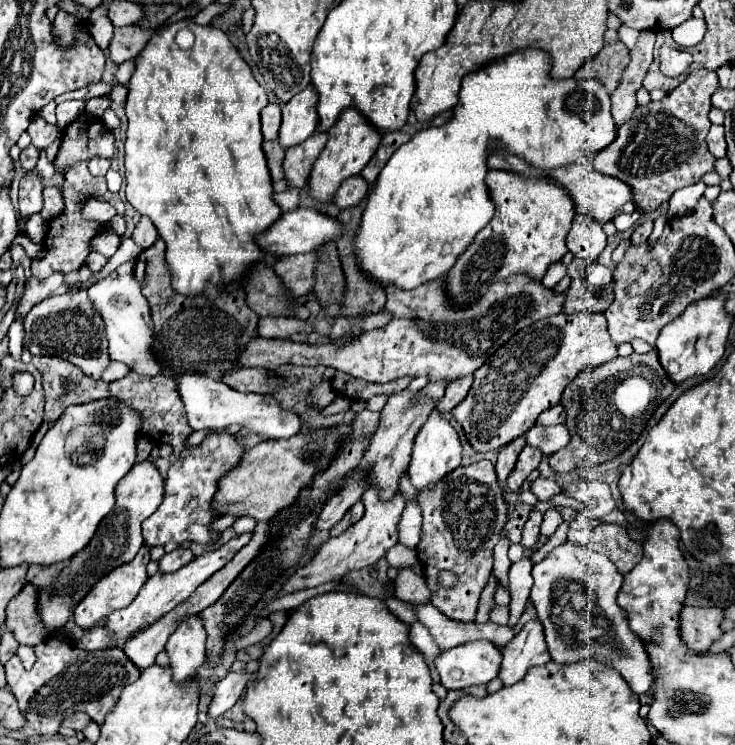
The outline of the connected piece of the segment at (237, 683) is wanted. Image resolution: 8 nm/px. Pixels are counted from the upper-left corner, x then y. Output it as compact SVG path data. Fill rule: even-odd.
M230 672L226 678L222 678L216 684L216 692L210 704L210 716L216 718L216 716L222 716L226 710L230 710L236 704L236 700L242 696L250 680L252 680L252 674L248 672Z

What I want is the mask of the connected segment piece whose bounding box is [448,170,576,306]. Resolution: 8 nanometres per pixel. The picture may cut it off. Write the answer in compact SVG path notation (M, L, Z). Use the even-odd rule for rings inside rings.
M490 170L486 178L496 214L448 272L448 294L458 306L474 304L490 284L510 274L524 272L542 278L546 268L568 252L566 234L576 216L572 198L552 182L528 182L528 178L516 178L506 170Z

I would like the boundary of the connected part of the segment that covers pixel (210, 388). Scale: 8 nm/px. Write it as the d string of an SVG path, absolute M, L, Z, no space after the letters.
M182 376L176 378L180 396L186 406L188 414L188 424L192 430L202 430L202 428L226 428L226 426L242 426L248 428L256 434L260 434L264 440L278 440L278 438L290 438L298 434L300 428L300 418L296 412L284 410L278 400L264 396L264 394L240 394L238 390L232 390L224 382L214 382L198 376Z

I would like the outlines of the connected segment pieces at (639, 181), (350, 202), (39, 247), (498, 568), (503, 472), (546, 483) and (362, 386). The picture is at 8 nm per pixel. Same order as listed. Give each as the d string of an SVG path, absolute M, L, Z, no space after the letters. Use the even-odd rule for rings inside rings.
M710 70L690 72L688 78L668 92L660 102L640 106L632 120L618 128L618 136L612 146L606 146L596 154L596 170L614 170L614 178L620 178L634 190L634 202L644 212L654 212L662 202L690 184L696 184L706 172L714 172L716 158L710 154L706 136L710 130L708 112L712 108L710 96L718 88L718 76Z
M360 174L358 176L350 176L350 178L346 178L340 184L340 188L336 190L336 194L332 196L332 202L340 210L352 208L352 206L356 206L364 198L366 190L368 190L368 182L364 182L364 178Z
M17 235L12 241L11 247L14 245L21 245L32 260L41 257L46 253L43 244L35 244L24 235Z
M502 532L500 534L500 542L494 548L494 576L506 588L508 588L508 568L512 564L508 560L508 548L510 548L510 538L506 536L506 532Z
M524 436L508 442L508 446L502 446L498 450L498 462L496 462L496 474L498 474L498 480L500 480L500 486L506 484L506 476L512 472L514 464L516 464L516 458L520 454L520 450L524 448L526 440Z
M538 478L532 482L530 490L534 492L534 496L540 500L540 502L546 502L550 498L554 498L556 494L560 494L560 486L552 480L552 478Z
M336 372L332 378L332 388L336 394L342 394L350 400L370 400L376 394L396 394L402 392L404 386L410 384L410 376L408 378L400 378L400 380L392 380L388 384L372 384L366 382L362 378L354 378L348 376L344 372Z

